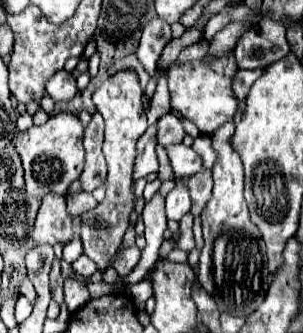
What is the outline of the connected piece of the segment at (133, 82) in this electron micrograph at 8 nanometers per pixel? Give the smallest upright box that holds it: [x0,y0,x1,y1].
[79,69,147,269]

